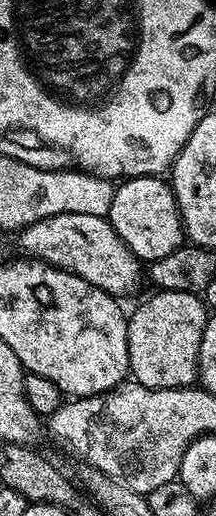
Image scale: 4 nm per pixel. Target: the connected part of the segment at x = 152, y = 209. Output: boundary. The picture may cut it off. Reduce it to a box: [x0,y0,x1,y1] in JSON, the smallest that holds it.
[107,175,183,263]

